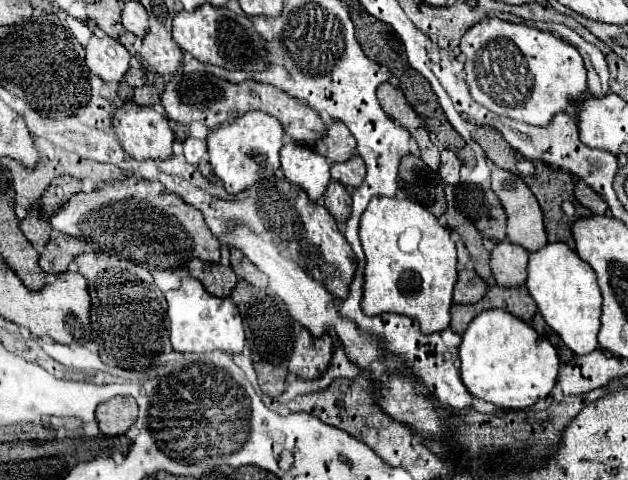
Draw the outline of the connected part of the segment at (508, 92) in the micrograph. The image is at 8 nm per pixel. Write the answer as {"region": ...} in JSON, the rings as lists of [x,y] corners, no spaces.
{"region":[[[487,19],[473,25],[461,37],[459,47],[465,55],[471,97],[489,111],[513,121],[545,127],[589,89],[587,67],[579,51],[551,33],[527,25]]]}

